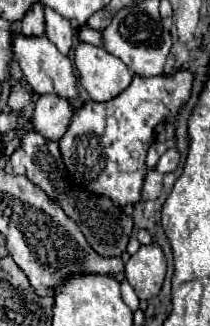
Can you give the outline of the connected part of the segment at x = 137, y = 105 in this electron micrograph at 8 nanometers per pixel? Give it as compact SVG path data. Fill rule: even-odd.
M177 69L175 75L135 75L131 85L111 101L83 103L59 139L61 157L71 183L93 195L107 197L115 205L135 205L141 199L147 173L145 155L155 141L155 127L167 121L169 115L175 117L179 113L189 101L191 85L193 73L187 69Z

